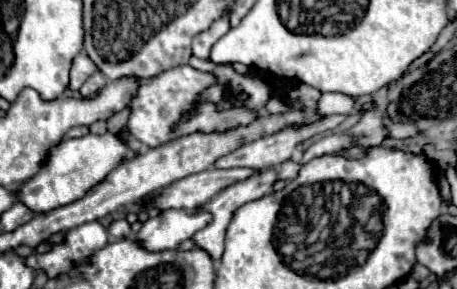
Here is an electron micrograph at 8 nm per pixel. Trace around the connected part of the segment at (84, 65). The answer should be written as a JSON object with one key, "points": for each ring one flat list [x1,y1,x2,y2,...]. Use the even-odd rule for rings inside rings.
{"points":[[81,51,81,53,75,57,73,67,71,67,71,75,73,75,73,77,71,77,71,81,69,81,69,89,79,91,81,85,85,83,85,79,87,79,95,69,97,69,95,63,87,57,85,51]]}

